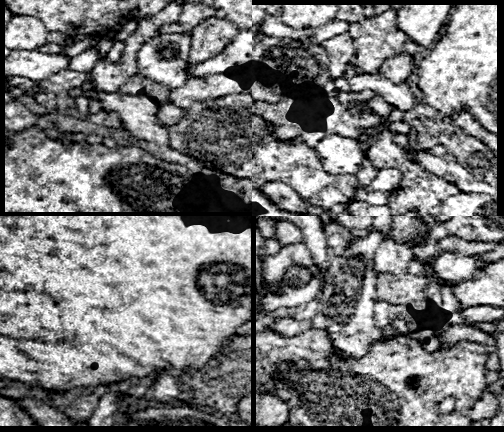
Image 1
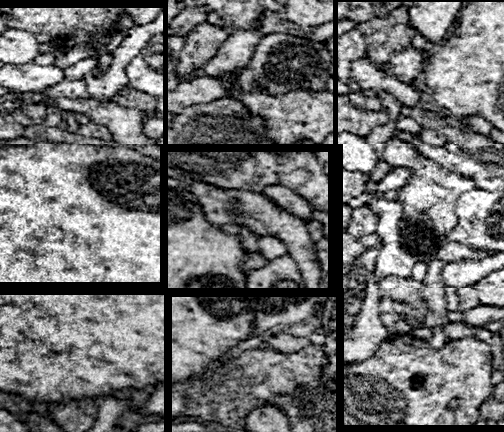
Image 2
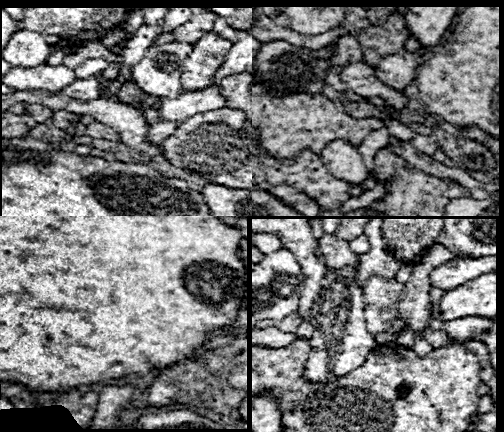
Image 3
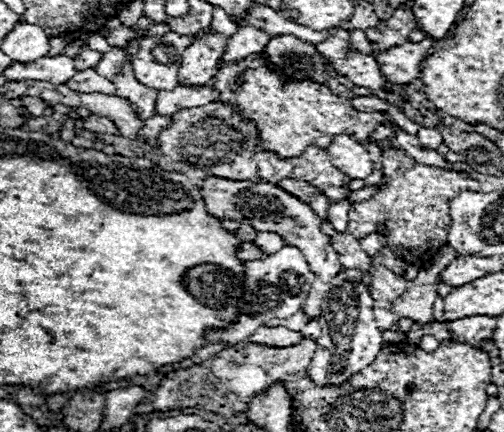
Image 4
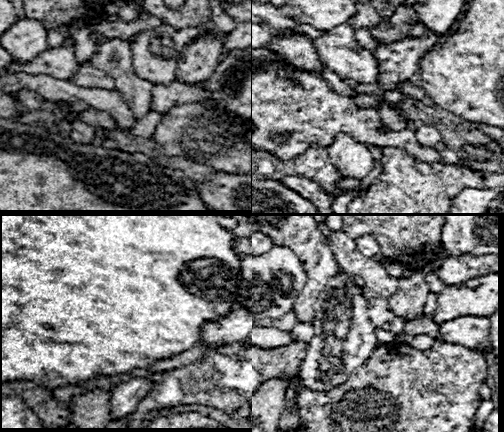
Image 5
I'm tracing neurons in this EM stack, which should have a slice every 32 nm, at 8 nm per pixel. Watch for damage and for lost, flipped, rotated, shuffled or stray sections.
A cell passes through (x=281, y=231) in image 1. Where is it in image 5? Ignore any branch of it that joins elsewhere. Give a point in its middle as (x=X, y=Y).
(x=256, y=243)

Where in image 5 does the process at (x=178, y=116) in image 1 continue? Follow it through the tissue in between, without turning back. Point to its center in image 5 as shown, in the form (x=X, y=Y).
(x=145, y=127)

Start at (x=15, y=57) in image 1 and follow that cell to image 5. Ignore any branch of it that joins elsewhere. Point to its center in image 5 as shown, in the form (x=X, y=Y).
(x=57, y=62)

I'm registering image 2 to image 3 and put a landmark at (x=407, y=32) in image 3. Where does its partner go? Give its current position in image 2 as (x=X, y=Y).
(x=413, y=26)

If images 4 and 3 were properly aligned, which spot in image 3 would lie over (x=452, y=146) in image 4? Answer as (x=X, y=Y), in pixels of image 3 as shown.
(x=447, y=153)

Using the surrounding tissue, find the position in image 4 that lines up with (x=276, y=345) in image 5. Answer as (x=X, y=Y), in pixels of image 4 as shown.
(x=283, y=346)

